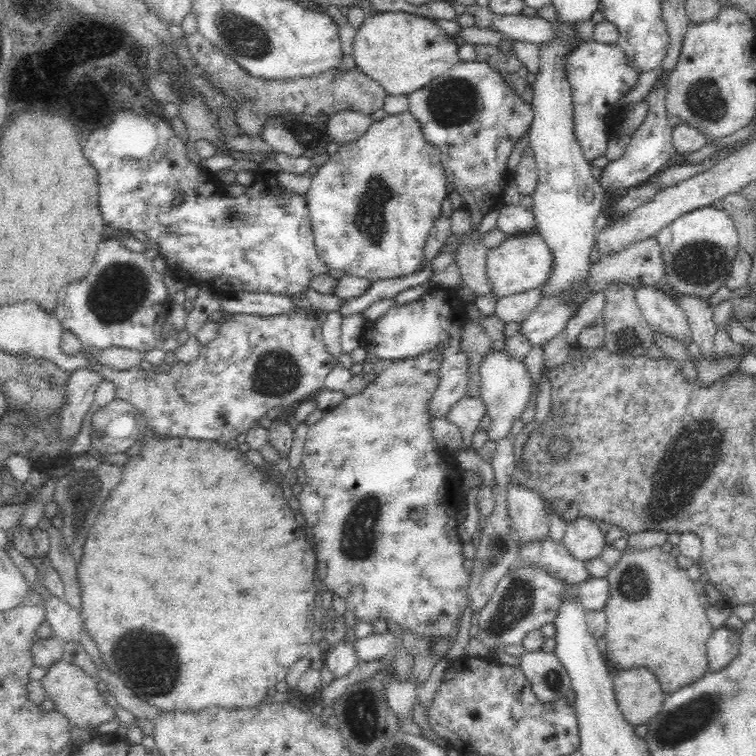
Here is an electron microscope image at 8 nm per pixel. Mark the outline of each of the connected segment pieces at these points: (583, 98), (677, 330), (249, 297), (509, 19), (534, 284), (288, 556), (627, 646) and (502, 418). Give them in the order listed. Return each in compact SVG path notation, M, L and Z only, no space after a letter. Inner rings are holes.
M582 41L576 50L568 54L566 60L566 77L571 86L573 98L573 127L574 134L580 145L583 157L589 162L604 155L606 144L613 137L617 138L619 123L624 112L619 110L618 100L622 100L638 82L640 71L626 58L626 53L614 44Z
M650 286L634 290L633 295L650 330L668 334L682 344L689 342L694 346L688 319L682 309L672 301L671 296Z
M240 292L234 298L222 300L222 311L227 316L234 314L254 314L257 316L276 316L299 310L293 300L285 295L258 292Z
M494 13L490 26L502 32L510 42L532 42L540 46L558 38L552 23L542 17L530 17L523 13L511 15Z
M535 230L507 237L498 248L487 253L487 276L495 296L512 296L532 289L540 289L551 276L553 256L542 236Z
M145 436L141 439L139 453L130 456L128 462L121 467L121 473L122 480L104 502L98 520L84 542L82 558L77 562L77 577L82 599L80 616L88 634L98 646L102 662L110 672L120 677L120 680L134 691L138 698L154 705L160 712L174 712L174 710L200 712L202 708L211 706L228 709L252 708L266 702L267 690L285 680L288 668L302 657L309 658L312 632L316 627L313 618L319 608L314 601L316 554L304 554L312 552L312 546L306 534L302 532L302 528L296 524L294 514L290 512L290 506L282 494L282 488L274 480L268 480L268 475L254 466L244 452L226 448L221 442L186 437L156 439ZM154 588L172 588L174 606L146 608L146 606L156 606L156 602L160 602L162 596L166 596L162 590L156 592Z
M627 546L627 548L621 552L621 558L617 564L609 568L606 579L608 579L610 596L603 608L604 613L606 613L606 618L608 619L606 635L604 636L606 640L604 655L608 660L612 660L616 666L620 666L624 669L628 669L629 667L646 667L651 669L654 676L658 679L662 692L664 692L665 695L672 694L672 692L676 692L680 690L680 688L696 682L696 680L702 678L702 676L709 671L707 642L715 628L710 625L708 617L706 617L706 608L700 603L700 584L688 578L687 570L678 566L676 556L664 552L661 546L653 546L645 550L636 550Z
M490 349L482 357L479 369L480 391L477 393L484 399L484 405L490 416L490 425L487 433L490 434L489 440L498 440L506 436L512 428L512 423L520 417L526 404L532 396L532 378L527 370L524 361L517 359L506 349L494 351Z

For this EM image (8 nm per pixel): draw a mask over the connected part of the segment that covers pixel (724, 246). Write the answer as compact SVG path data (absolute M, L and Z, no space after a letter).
M713 204L695 208L679 216L674 222L670 222L655 236L662 248L667 271L666 279L672 289L679 294L709 299L719 288L726 286L728 276L732 272L732 264L738 254L739 236L732 219L724 209L715 208Z

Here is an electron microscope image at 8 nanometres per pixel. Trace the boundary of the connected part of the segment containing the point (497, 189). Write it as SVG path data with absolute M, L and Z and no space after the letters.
M459 60L445 73L437 76L426 86L411 92L407 97L408 110L420 123L426 140L438 149L447 182L452 182L454 190L464 199L461 208L470 214L471 230L475 231L484 215L494 206L502 203L504 186L512 181L508 158L516 142L531 127L532 105L526 103L522 95L510 89L503 74L494 70L487 62L478 61Z

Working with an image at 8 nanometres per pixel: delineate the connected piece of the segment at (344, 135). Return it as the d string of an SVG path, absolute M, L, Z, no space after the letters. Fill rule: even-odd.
M342 110L327 118L326 133L341 146L360 138L370 128L371 123L370 115Z

